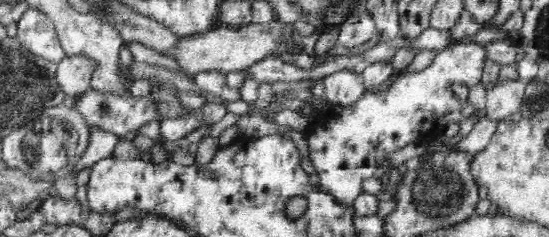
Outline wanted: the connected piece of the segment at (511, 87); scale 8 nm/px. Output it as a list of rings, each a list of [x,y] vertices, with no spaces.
[[[521,81],[498,82],[486,92],[484,115],[491,120],[505,121],[515,114],[523,102],[526,86]]]

